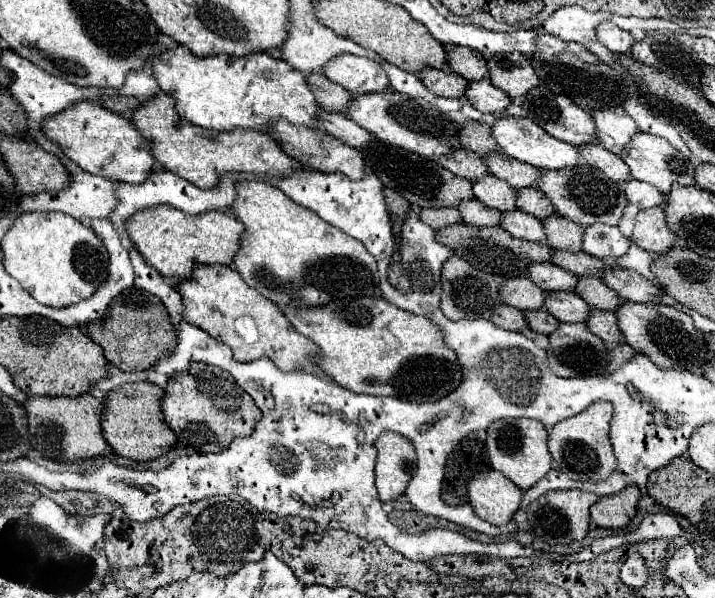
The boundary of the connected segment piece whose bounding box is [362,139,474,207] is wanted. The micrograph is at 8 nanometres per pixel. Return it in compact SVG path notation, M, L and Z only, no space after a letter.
M376 139L362 149L366 167L390 189L398 191L414 207L456 207L464 199L472 199L472 181L460 179L446 171L440 163L424 159L410 151L400 151L398 147L388 147Z

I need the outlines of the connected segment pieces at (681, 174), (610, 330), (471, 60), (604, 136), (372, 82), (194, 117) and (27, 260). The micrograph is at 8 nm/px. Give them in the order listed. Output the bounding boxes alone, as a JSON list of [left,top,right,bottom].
[[620,131,694,193],[586,309,622,343],[446,47,488,81],[590,109,638,153],[324,55,388,95],[152,45,318,131],[2,213,108,307]]

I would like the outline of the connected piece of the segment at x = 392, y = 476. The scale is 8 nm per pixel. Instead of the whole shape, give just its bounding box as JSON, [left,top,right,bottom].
[376,431,416,501]

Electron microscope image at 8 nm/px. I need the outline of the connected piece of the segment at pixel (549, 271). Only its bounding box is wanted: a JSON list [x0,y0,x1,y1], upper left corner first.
[528,263,578,291]

